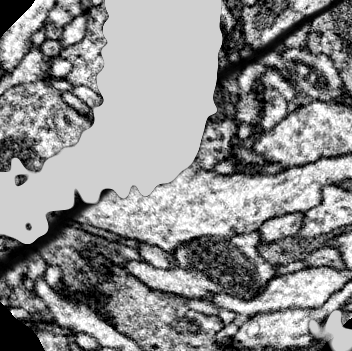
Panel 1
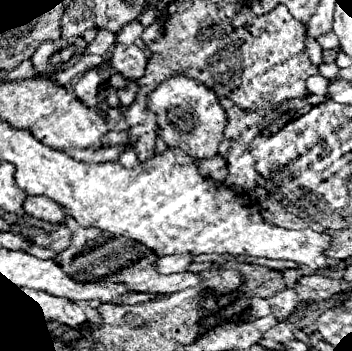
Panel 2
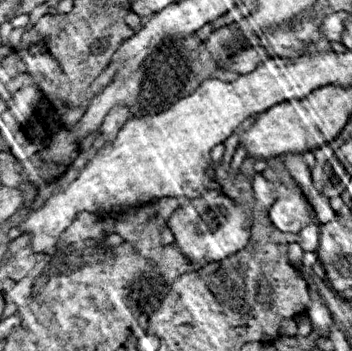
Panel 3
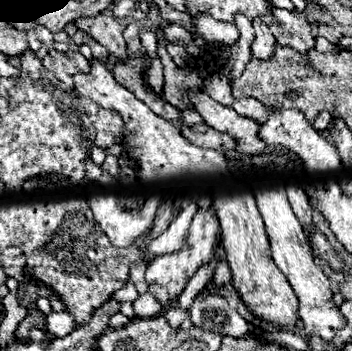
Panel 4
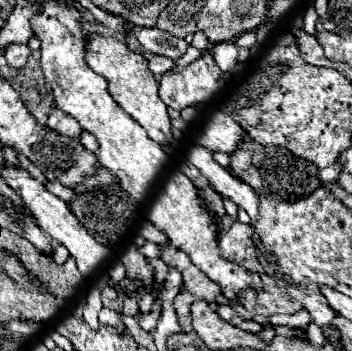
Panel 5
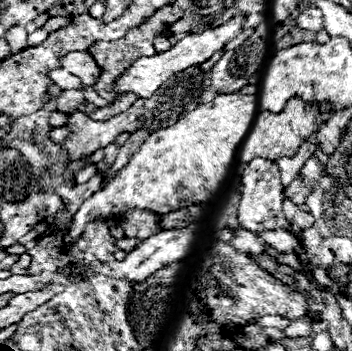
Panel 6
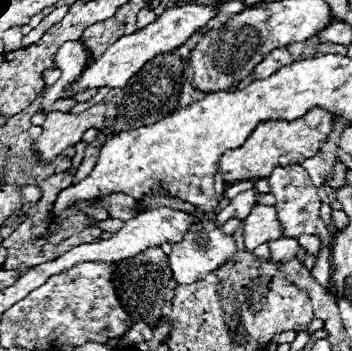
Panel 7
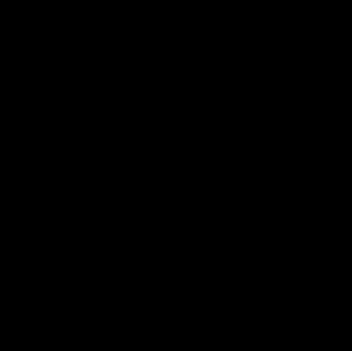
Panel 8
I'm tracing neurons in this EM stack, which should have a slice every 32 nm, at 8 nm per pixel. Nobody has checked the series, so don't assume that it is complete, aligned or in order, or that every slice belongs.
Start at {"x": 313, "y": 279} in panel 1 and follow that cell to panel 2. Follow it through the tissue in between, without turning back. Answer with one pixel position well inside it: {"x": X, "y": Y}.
{"x": 15, "y": 268}

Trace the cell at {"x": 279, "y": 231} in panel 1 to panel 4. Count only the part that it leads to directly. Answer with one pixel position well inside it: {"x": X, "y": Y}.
{"x": 301, "y": 207}

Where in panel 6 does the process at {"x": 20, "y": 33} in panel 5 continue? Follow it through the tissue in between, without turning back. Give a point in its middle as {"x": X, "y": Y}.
{"x": 338, "y": 22}

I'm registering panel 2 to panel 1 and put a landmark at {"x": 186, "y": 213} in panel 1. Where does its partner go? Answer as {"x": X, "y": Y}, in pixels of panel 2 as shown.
{"x": 143, "y": 218}

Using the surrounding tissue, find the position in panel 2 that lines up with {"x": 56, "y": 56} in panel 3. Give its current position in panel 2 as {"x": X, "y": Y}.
{"x": 168, "y": 345}

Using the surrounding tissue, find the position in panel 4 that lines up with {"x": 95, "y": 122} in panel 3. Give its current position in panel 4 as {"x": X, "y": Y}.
{"x": 217, "y": 121}

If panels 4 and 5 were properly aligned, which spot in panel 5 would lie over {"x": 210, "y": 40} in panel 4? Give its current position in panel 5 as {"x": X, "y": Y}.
{"x": 118, "y": 314}

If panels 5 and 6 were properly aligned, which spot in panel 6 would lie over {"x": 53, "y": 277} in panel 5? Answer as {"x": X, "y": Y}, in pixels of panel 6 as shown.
{"x": 142, "y": 28}

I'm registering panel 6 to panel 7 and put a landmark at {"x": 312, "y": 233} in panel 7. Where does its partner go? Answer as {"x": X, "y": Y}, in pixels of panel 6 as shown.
{"x": 275, "y": 230}

